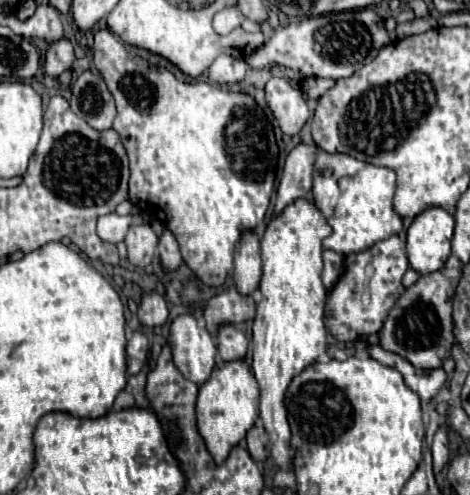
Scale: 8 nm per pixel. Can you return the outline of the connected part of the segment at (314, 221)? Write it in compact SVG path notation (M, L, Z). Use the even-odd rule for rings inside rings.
M300 198L294 204L286 206L280 216L276 216L260 241L260 251L262 262L264 262L264 272L260 280L260 292L262 300L256 306L256 316L254 316L254 354L252 354L252 368L260 384L260 418L264 422L264 430L270 436L272 452L270 460L278 470L292 470L292 462L296 456L296 450L290 444L290 424L288 424L288 412L284 404L286 388L292 382L294 376L298 376L306 366L314 364L316 358L326 350L326 328L322 322L324 314L324 300L326 300L326 288L322 284L322 240L332 234L332 228L320 214L320 210Z

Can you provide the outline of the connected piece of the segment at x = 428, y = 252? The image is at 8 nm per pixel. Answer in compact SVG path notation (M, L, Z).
M442 208L424 210L406 232L406 256L420 274L436 272L450 256L454 216Z

